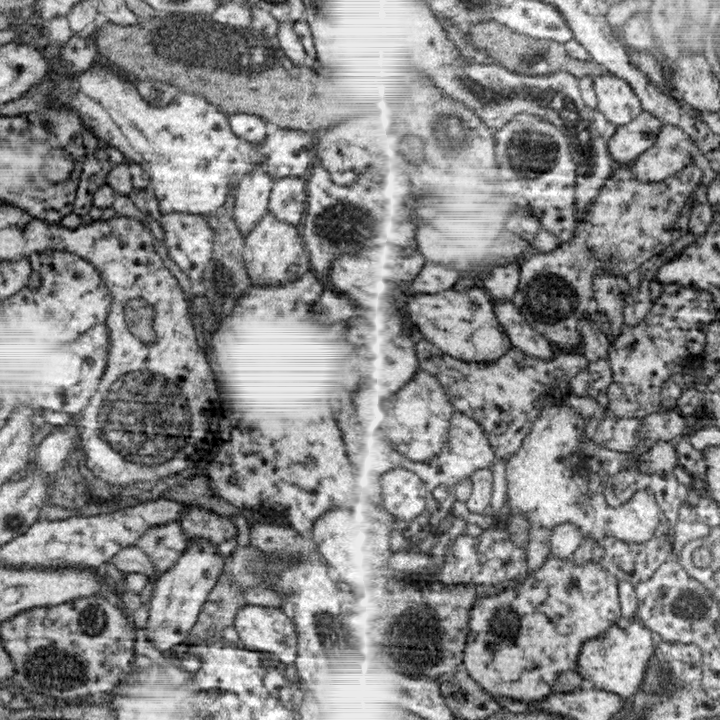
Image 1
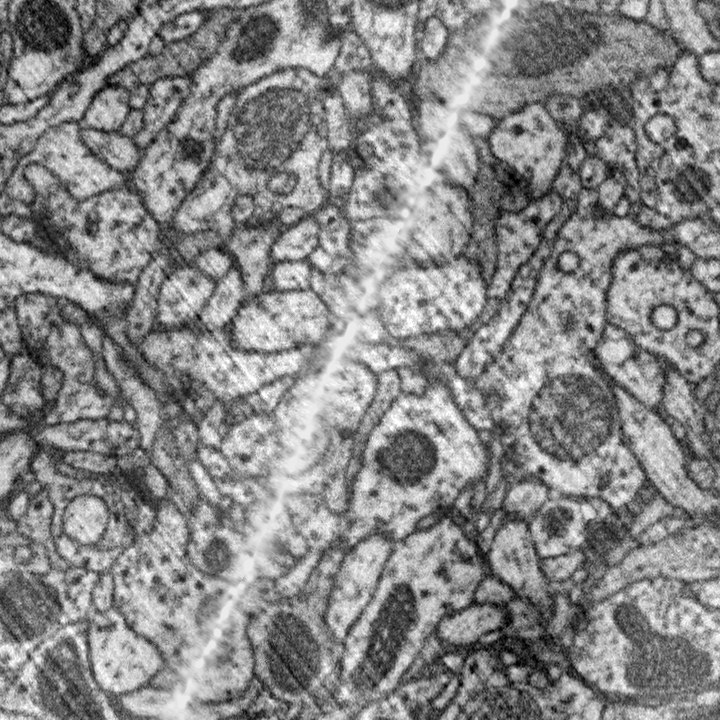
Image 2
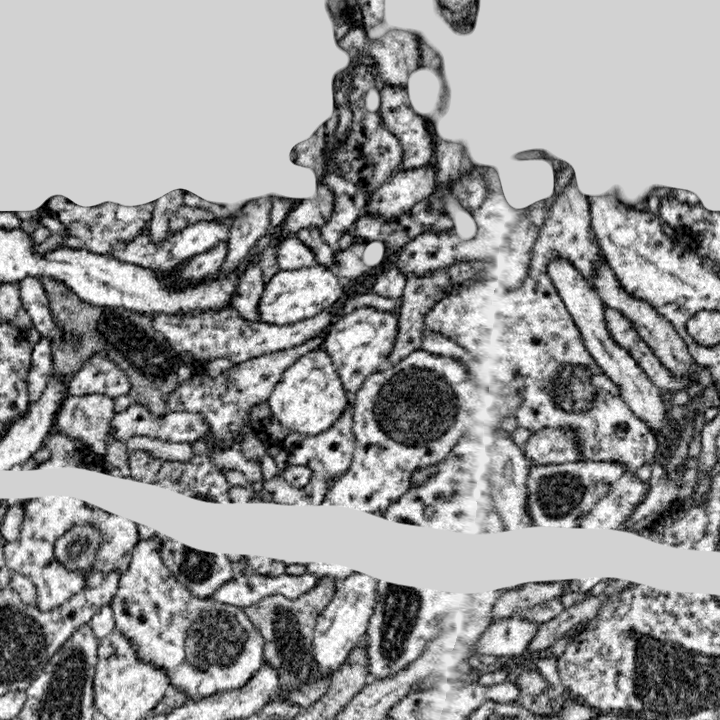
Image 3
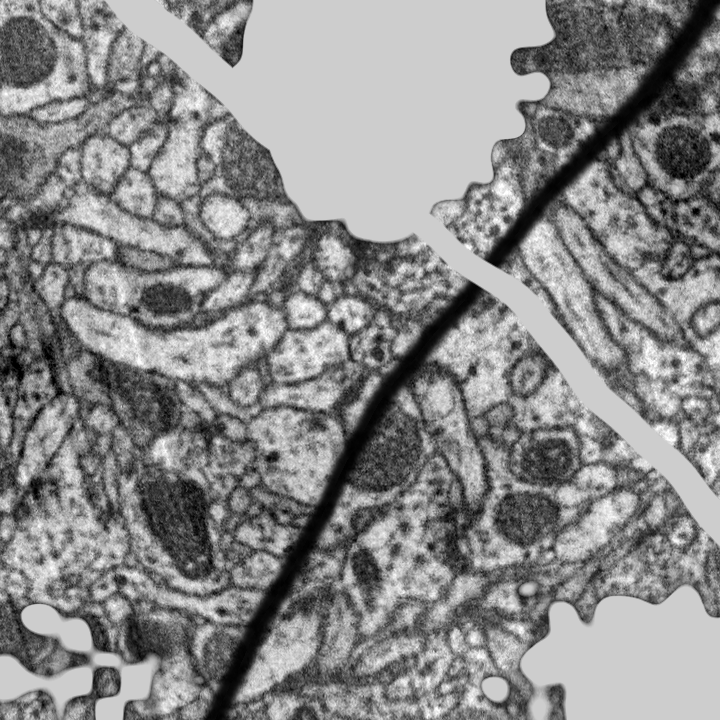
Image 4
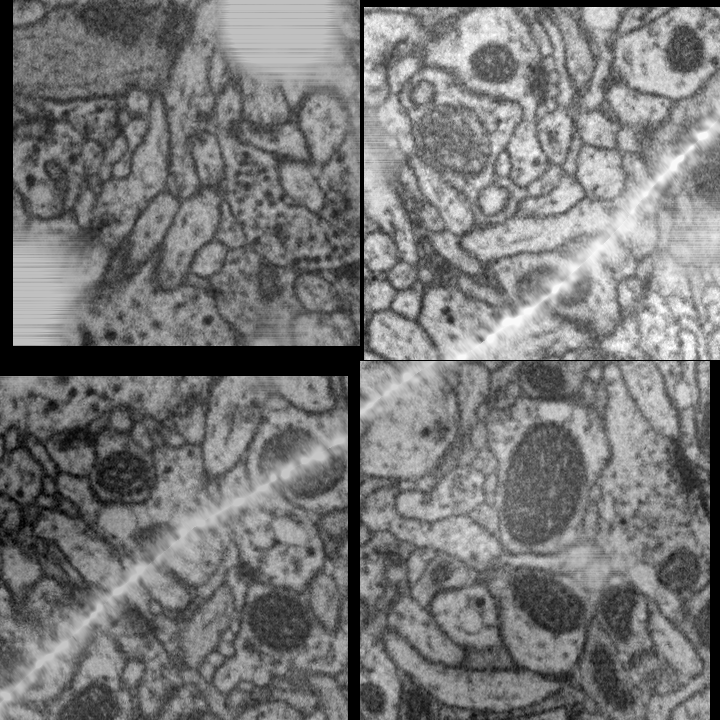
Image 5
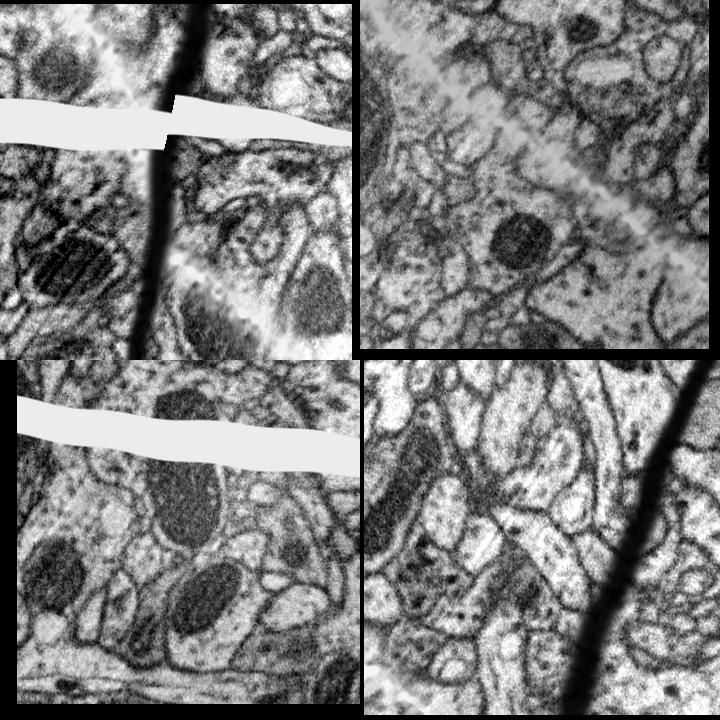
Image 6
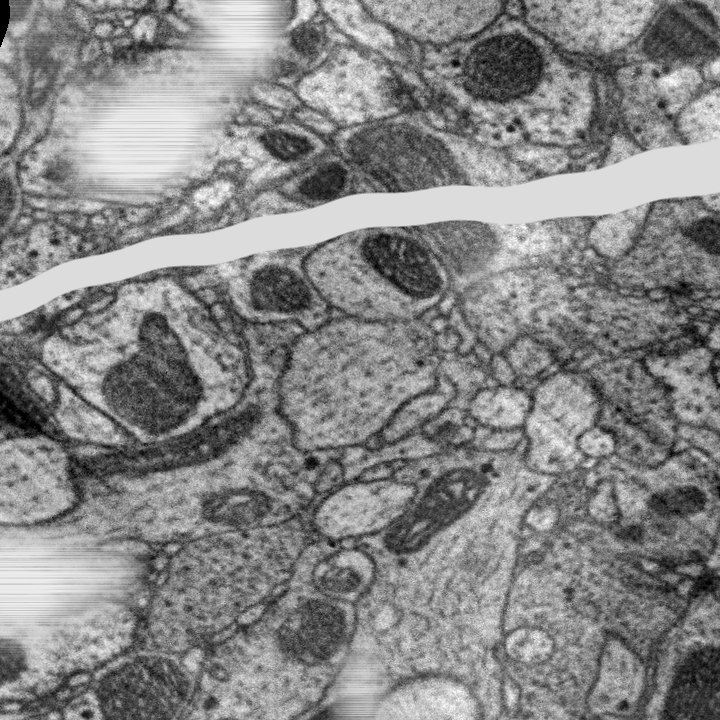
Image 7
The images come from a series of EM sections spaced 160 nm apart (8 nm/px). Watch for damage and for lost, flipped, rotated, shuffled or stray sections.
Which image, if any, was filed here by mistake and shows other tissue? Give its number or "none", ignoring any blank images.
7

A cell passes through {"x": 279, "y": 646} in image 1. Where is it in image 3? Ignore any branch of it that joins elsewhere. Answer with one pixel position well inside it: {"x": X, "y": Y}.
{"x": 508, "y": 637}

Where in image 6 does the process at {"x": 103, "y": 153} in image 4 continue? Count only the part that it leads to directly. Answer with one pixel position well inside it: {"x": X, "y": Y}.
{"x": 469, "y": 143}

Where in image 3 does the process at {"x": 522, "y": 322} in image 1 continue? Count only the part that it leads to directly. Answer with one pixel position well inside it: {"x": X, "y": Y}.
{"x": 249, "y": 224}

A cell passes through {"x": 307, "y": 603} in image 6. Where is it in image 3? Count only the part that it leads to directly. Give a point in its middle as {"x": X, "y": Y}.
{"x": 208, "y": 647}

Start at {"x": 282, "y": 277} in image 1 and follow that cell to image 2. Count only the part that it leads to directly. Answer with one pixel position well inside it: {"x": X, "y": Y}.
{"x": 441, "y": 233}

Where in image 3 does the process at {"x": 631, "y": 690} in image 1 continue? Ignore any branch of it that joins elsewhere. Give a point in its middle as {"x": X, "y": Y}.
{"x": 125, "y": 690}

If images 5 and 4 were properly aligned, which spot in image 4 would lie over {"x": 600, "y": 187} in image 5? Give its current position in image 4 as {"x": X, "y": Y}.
{"x": 109, "y": 194}

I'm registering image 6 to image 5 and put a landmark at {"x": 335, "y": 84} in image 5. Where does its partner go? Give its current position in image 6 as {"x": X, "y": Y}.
{"x": 420, "y": 443}

